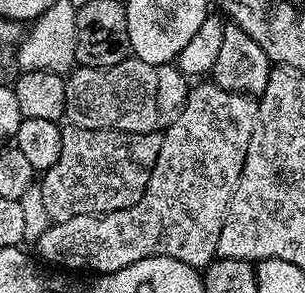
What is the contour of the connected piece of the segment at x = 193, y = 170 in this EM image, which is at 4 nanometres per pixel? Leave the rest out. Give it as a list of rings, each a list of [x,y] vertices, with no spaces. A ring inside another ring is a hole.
[[[211,80],[200,82],[203,82],[200,86],[192,85],[188,89],[181,106],[183,111],[172,120],[168,130],[162,131],[161,152],[157,156],[157,164],[153,164],[153,172],[141,200],[117,212],[78,214],[73,216],[73,220],[51,222],[47,230],[33,242],[34,253],[48,267],[59,268],[55,266],[63,265],[71,270],[92,270],[92,275],[98,276],[129,268],[129,264],[137,264],[137,260],[146,258],[176,258],[190,266],[205,268],[216,257],[221,224],[249,152],[249,140],[257,124],[259,104],[250,94],[223,90]],[[219,114],[236,114],[239,119],[235,122],[235,130],[226,126]]]

